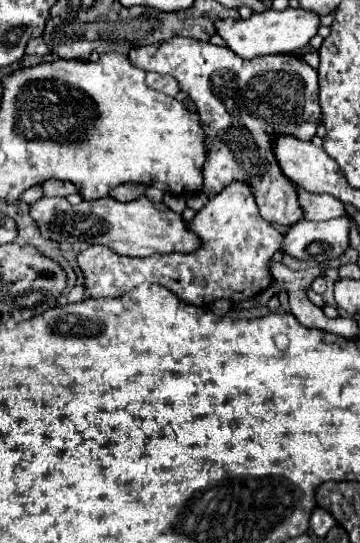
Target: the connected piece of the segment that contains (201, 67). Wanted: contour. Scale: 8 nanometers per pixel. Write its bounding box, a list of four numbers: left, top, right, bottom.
[128,37,322,227]

